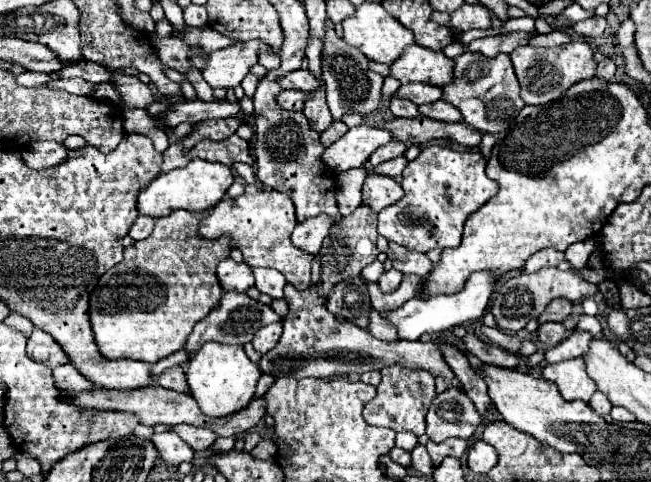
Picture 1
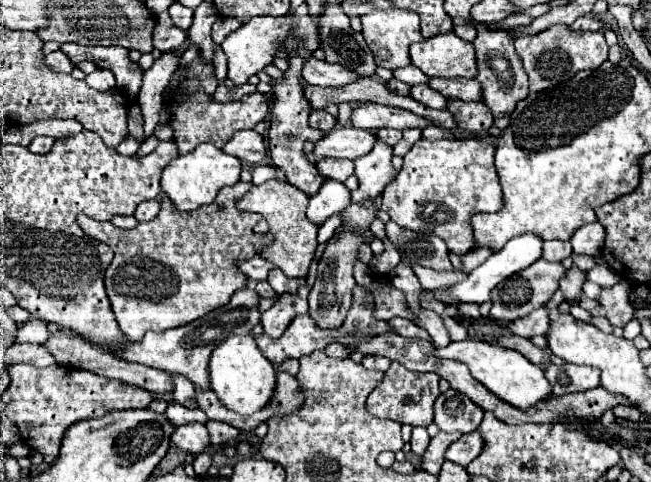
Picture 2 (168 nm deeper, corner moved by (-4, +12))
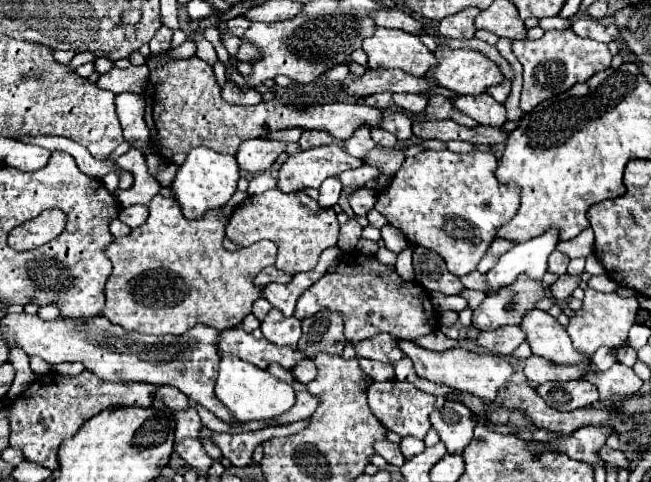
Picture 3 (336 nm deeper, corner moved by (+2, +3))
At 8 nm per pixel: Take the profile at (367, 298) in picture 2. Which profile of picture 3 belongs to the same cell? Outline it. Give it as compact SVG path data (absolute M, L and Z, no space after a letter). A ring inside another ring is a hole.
M380 333L380 335L374 335L372 339L354 343L354 349L356 349L356 357L376 359L382 363L392 363L392 361L398 361L404 357L404 353L398 349L394 337L388 333Z

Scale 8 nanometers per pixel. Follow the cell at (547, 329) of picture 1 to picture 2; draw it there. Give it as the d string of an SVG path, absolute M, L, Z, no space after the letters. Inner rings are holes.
M542 306L534 312L530 312L528 316L524 318L518 318L510 324L510 330L516 334L516 336L524 336L524 338L532 338L536 334L542 334L546 336L546 332L550 330L550 316L548 316L548 310Z

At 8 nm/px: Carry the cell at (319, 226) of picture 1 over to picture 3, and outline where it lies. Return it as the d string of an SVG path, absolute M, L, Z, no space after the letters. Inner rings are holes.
M336 177L326 179L326 181L320 185L320 197L318 197L320 207L332 207L332 205L336 205L338 199L340 199L340 191L342 191L340 179L336 179Z

